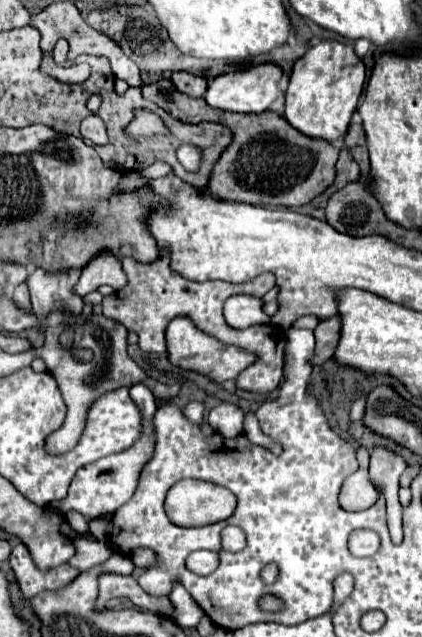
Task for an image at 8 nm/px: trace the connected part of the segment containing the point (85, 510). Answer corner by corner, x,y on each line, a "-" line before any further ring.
134,385
130,389
130,397
142,411
142,435
140,435
140,439
134,445
130,445
126,451
102,457
102,459
98,459
90,465
80,467
76,471
72,483
70,483
70,491
68,491
70,493
70,503
68,503
68,497
64,501
56,501
56,503
50,505
52,511
66,513
70,509
76,509
84,517
92,519
92,517
100,517
100,515
106,515
106,513
114,513
116,509
120,509
134,495
134,491
121,491
120,487
123,487
123,490
124,487
138,487
140,473
142,473
144,465
148,463
148,459
152,459
152,455
154,455
156,435
154,435
152,419
154,419
154,413
156,413
156,401
154,401
152,391
146,385

